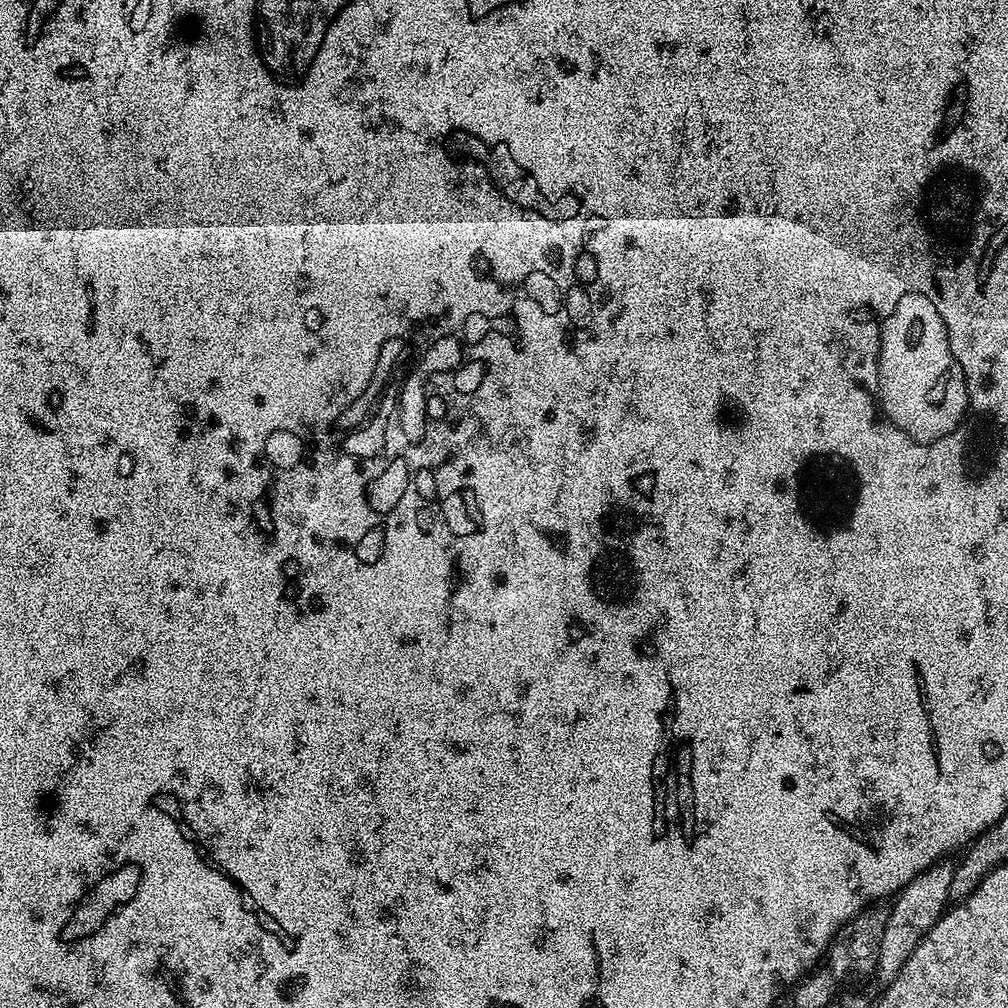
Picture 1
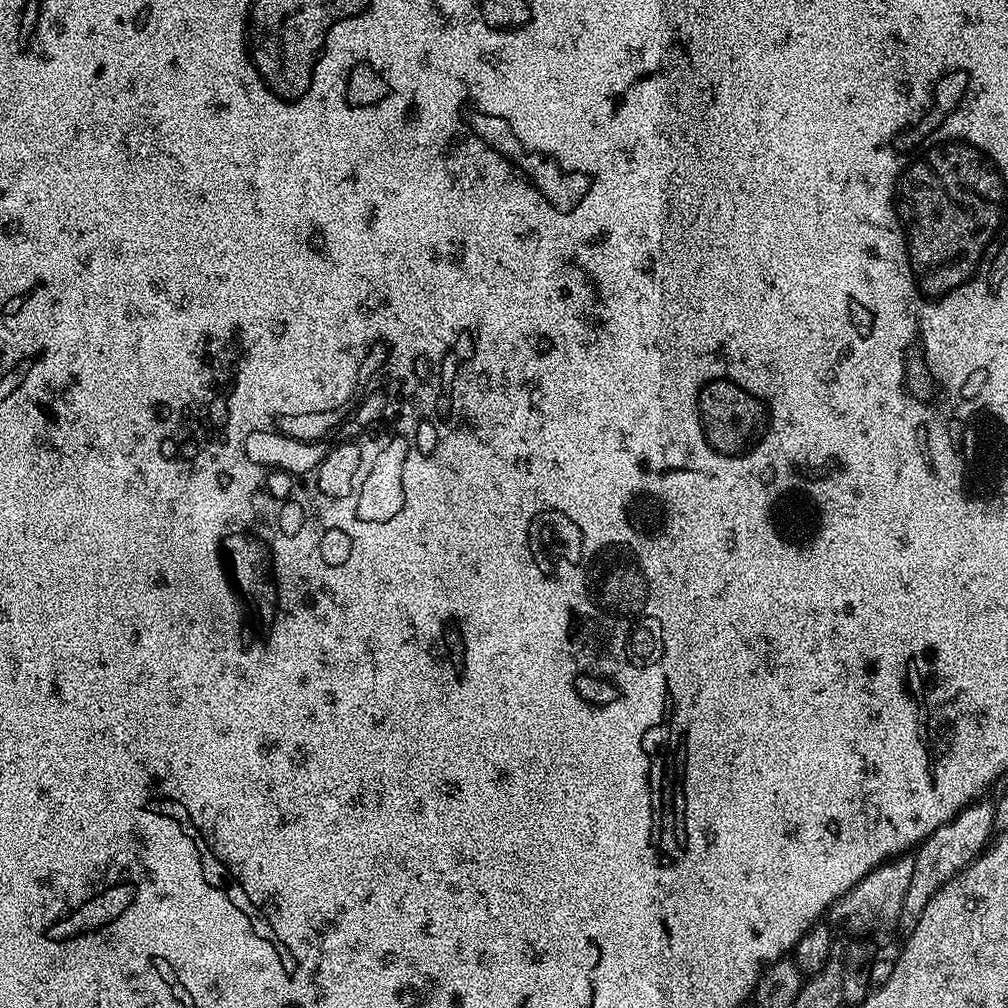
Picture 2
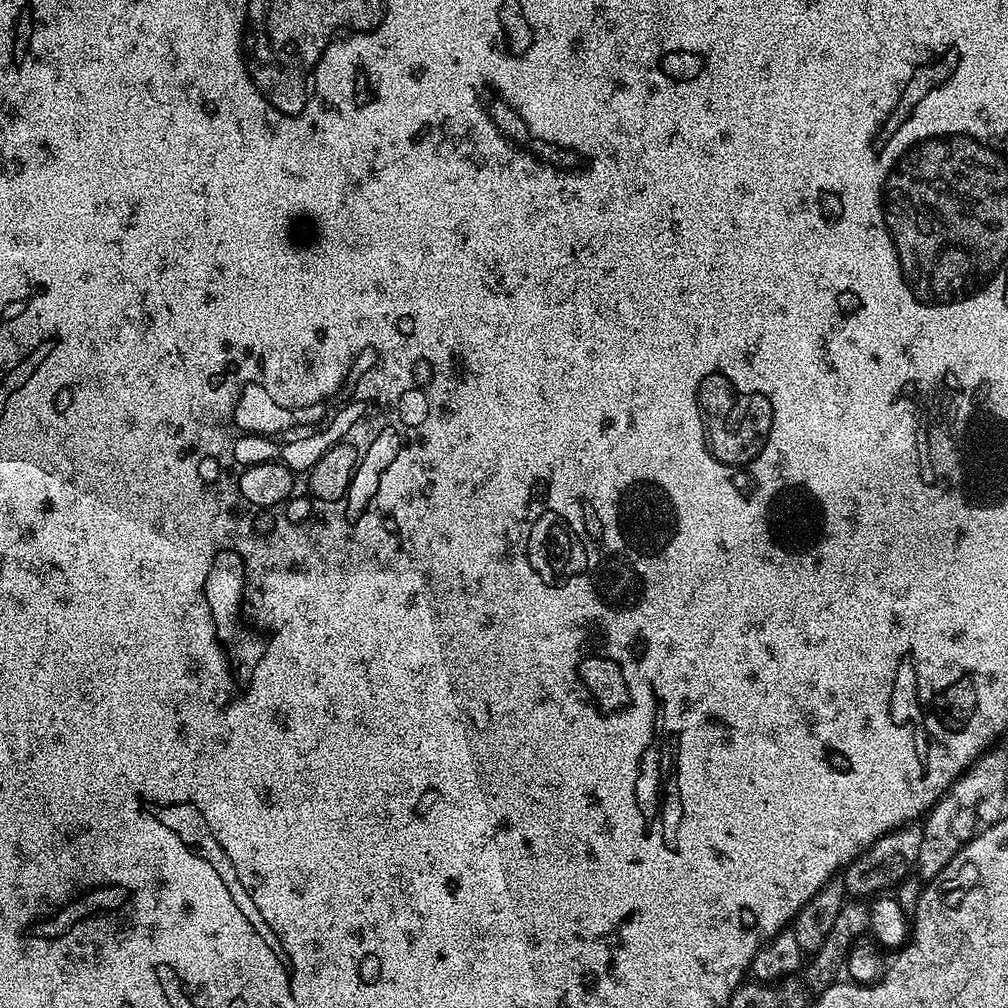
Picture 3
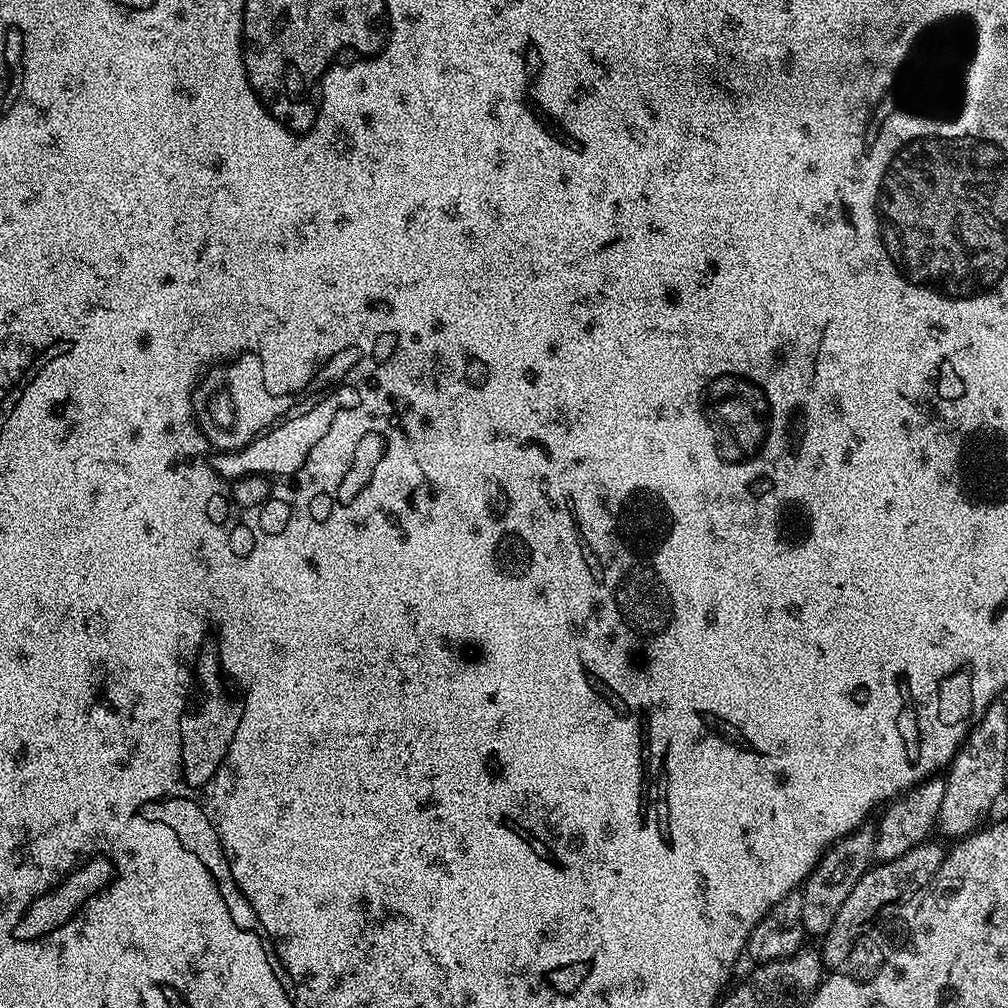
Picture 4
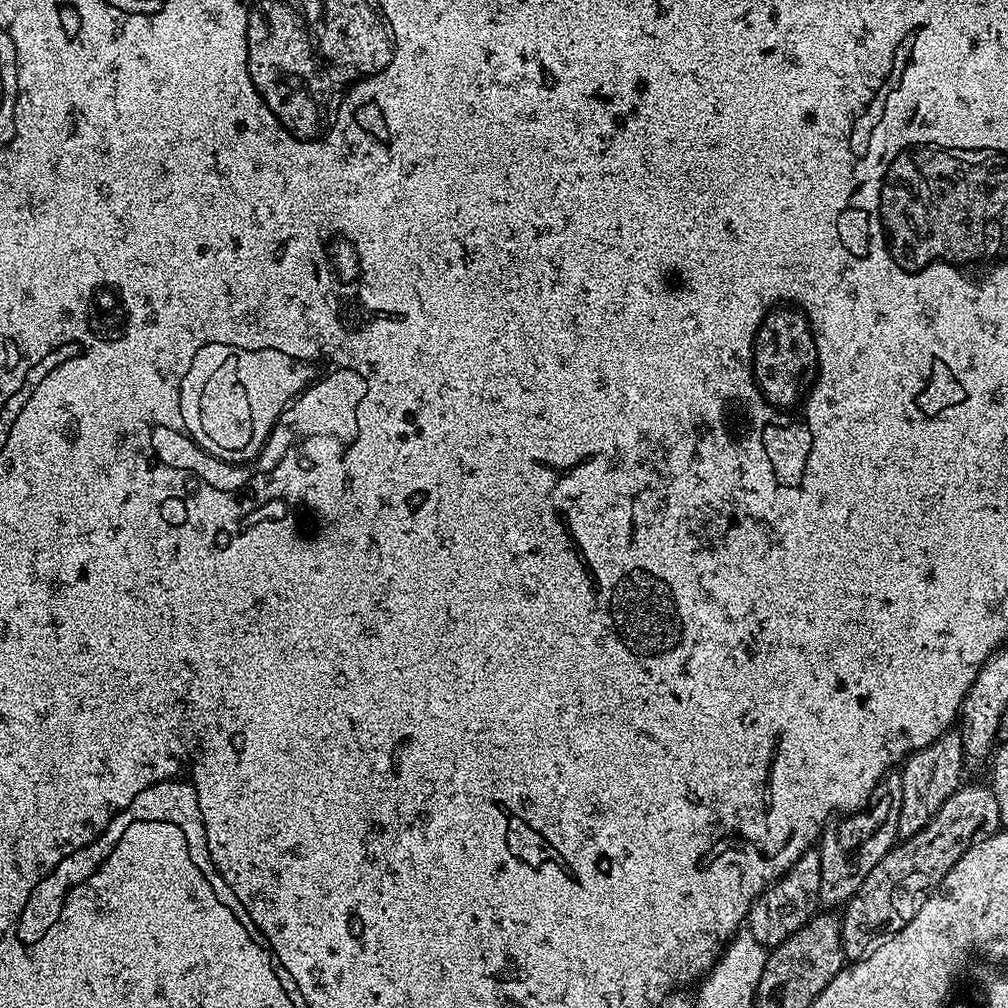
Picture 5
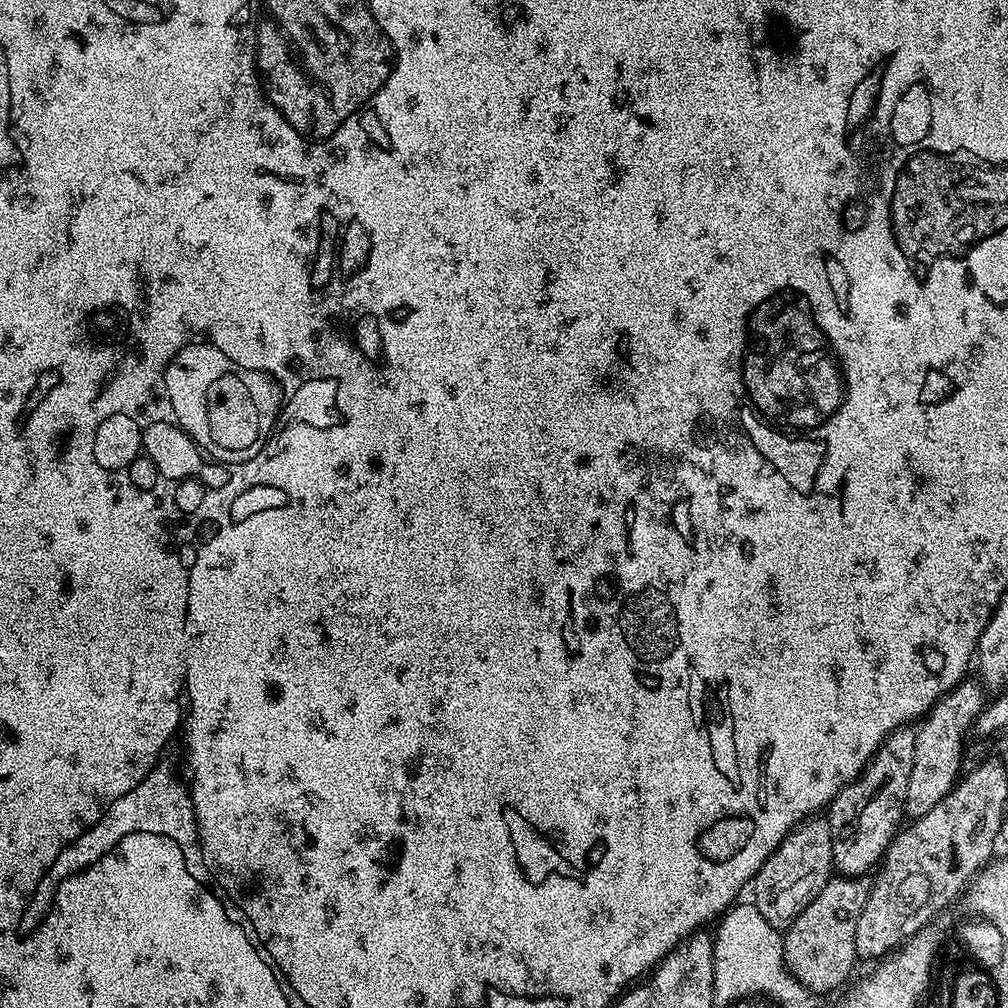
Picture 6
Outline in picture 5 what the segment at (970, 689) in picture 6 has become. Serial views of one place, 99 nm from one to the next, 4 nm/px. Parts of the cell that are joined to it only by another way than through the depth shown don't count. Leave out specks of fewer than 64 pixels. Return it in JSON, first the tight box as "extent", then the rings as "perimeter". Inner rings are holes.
{"extent":[898,731,966,838],"perimeter":[[[959,731],[943,732],[930,746],[913,752],[903,761],[902,778],[902,814],[898,814],[900,836],[907,838],[918,834],[942,810],[946,798],[950,798],[962,786],[966,757]]]}

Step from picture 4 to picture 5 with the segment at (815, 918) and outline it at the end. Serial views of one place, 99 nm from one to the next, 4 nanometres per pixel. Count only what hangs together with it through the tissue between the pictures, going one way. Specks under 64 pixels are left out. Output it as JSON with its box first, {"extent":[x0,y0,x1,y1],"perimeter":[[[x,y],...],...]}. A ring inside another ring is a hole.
{"extent":[818,770,902,906],"perimeter":[[[892,770],[876,783],[872,797],[863,808],[841,815],[825,827],[818,841],[822,862],[821,905],[843,906],[851,900],[858,886],[866,882],[866,874],[870,874],[870,870],[874,870],[874,866],[878,866],[878,862],[882,862],[884,855],[897,843],[900,836],[898,814],[902,814],[902,778],[899,771]]]}

